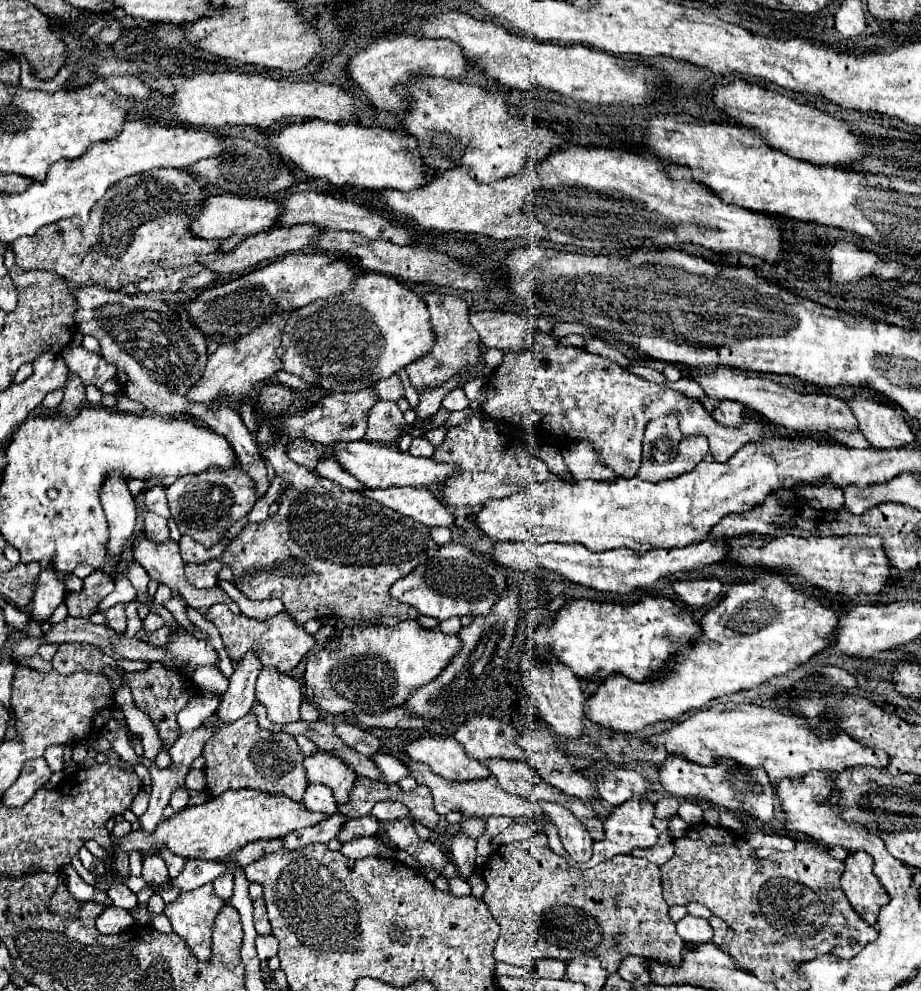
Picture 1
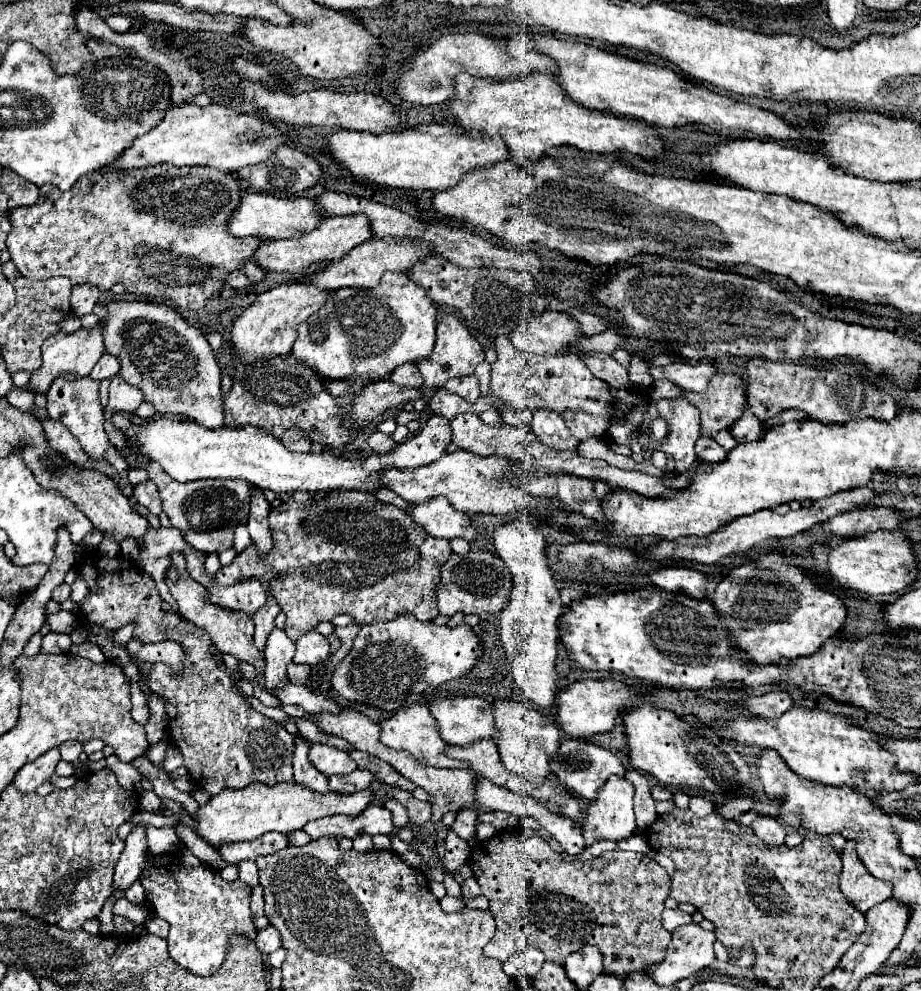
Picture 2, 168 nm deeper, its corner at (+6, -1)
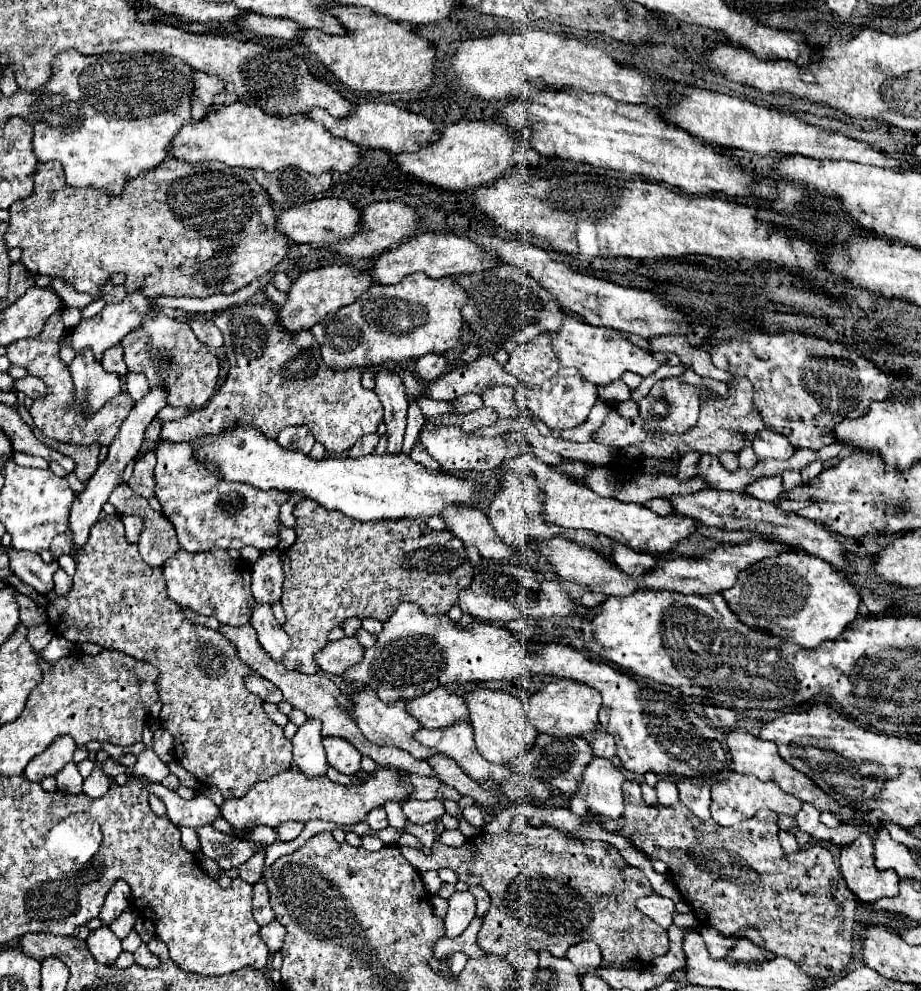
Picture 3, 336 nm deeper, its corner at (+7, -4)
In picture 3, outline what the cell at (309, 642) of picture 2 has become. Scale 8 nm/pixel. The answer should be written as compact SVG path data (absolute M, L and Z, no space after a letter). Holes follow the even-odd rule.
M343 637L339 641L329 641L315 655L315 663L325 673L341 675L347 667L359 663L359 657L363 657L363 649L355 641L355 637Z

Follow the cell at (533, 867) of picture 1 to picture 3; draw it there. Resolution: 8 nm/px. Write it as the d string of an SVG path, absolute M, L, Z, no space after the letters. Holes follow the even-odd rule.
M515 817L515 819L513 819L513 825L511 825L505 833L501 833L501 835L481 833L481 835L469 837L469 839L465 841L465 845L461 845L461 847L447 847L447 845L443 845L441 841L435 841L435 843L433 843L433 853L431 853L431 857L425 857L425 853L423 853L421 849L415 849L415 847L399 847L399 849L401 849L403 857L405 857L417 871L423 873L423 871L429 871L429 869L435 869L435 871L437 871L437 869L441 869L441 867L449 867L449 869L453 869L453 871L457 873L459 881L465 881L465 883L469 883L469 885L481 885L481 887L491 895L491 917L485 917L485 919L483 919L483 927L481 927L481 931L479 931L479 947L481 947L485 953L505 955L507 951L511 951L511 949L515 949L515 947L529 945L529 947L533 947L535 951L549 949L555 957L565 957L565 953L567 953L567 949L569 949L571 945L577 945L577 943L581 943L581 941L595 941L595 943L601 947L601 951L603 951L603 961L605 961L605 963L615 963L615 965L621 965L621 967L625 967L625 969L647 969L647 967L653 965L653 961L655 961L657 957L669 953L669 937L667 937L667 931L663 931L657 923L653 923L647 915L643 915L643 913L635 907L635 901L637 901L637 899L647 897L647 895L655 895L657 891L651 887L649 879L647 879L637 867L631 867L631 865L621 857L621 853L619 853L613 845L609 845L609 843L605 843L605 841L589 841L589 845L581 845L581 843L571 845L571 843L569 843L569 835L557 831L555 827L547 825L547 827L539 827L539 829L537 829L537 827L527 825L525 817Z

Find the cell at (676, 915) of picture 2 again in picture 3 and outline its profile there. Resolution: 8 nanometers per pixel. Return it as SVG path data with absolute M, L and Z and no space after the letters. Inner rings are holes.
M651 895L647 899L639 899L637 903L639 911L643 911L649 919L653 919L657 925L661 925L663 929L667 929L673 923L673 915L675 915L675 903L667 897L661 895Z

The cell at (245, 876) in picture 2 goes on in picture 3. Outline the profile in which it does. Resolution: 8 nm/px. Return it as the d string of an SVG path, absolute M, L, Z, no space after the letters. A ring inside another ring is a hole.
M265 851L255 853L247 863L239 865L239 877L241 877L243 881L247 881L249 885L255 885L255 883L261 879L263 863L265 863Z

